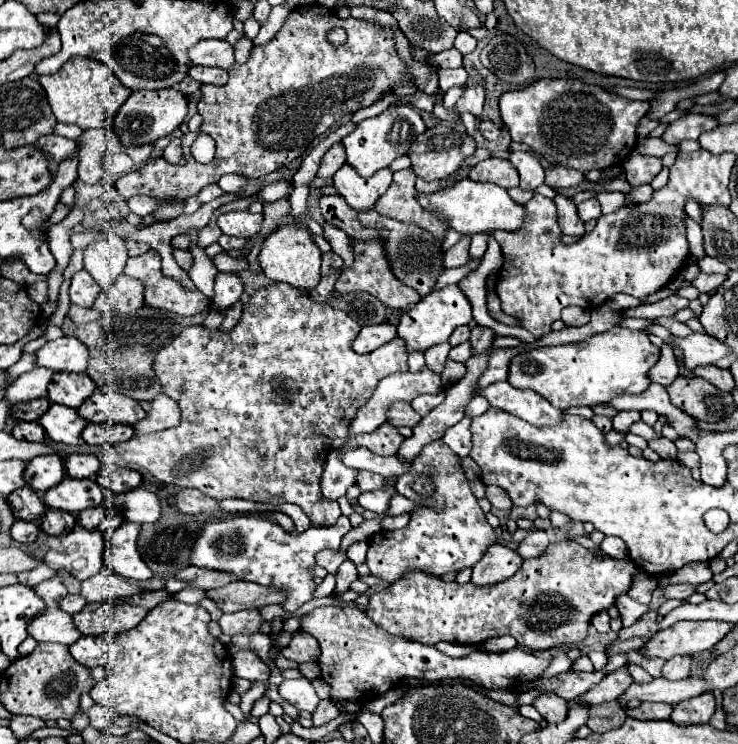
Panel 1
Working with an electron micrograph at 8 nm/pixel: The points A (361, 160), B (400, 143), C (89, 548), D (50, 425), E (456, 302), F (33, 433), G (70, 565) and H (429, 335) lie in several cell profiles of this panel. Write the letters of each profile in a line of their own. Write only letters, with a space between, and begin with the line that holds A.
A B
C G
D
E H
F

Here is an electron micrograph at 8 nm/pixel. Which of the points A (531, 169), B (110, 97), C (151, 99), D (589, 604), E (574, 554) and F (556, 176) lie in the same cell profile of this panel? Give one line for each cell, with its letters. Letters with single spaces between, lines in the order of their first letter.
A
B
C
D E
F

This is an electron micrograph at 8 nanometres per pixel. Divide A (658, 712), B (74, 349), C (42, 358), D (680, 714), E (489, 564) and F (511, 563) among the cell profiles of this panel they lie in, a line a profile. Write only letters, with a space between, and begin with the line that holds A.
A
B C
D
E F

